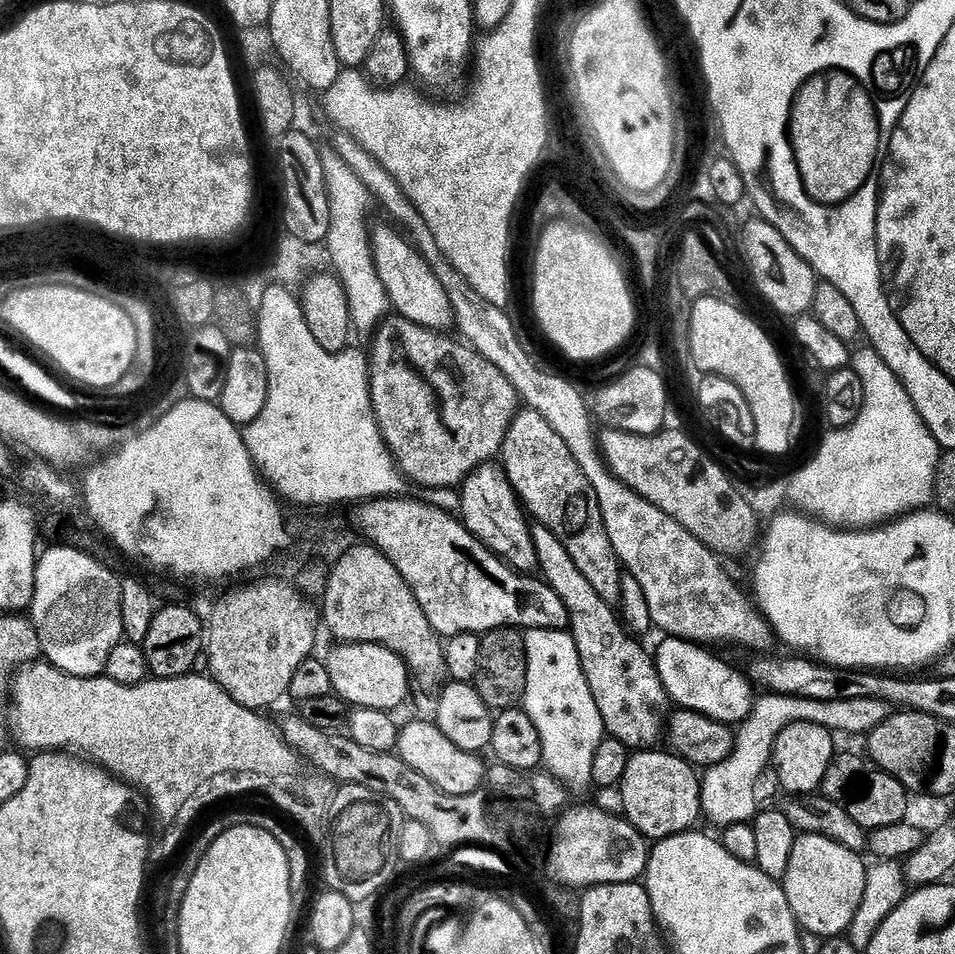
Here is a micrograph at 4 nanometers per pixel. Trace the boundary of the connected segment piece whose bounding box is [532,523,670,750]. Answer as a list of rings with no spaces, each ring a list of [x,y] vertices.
[[[532,524],[534,550],[538,550],[539,571],[543,579],[562,598],[568,611],[570,633],[577,644],[578,657],[594,701],[602,714],[604,731],[609,737],[625,744],[629,750],[652,750],[662,740],[670,715],[668,691],[656,669],[656,661],[629,633],[613,605],[602,602],[594,586],[574,566],[574,558],[566,554],[566,546],[546,530],[546,526]]]

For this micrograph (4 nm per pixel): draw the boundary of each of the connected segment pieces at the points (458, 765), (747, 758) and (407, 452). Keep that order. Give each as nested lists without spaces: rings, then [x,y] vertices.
[[[412,720],[408,725],[403,725],[396,752],[406,762],[406,766],[418,770],[422,778],[430,778],[430,782],[434,782],[434,786],[438,786],[438,790],[446,794],[465,796],[471,792],[480,792],[485,787],[486,764],[480,761],[481,757],[475,752],[467,752],[454,746],[454,742],[450,742],[450,738],[446,738],[446,734],[442,734],[435,723]]]
[[[764,694],[752,706],[752,713],[739,725],[735,733],[736,745],[732,747],[731,755],[703,773],[700,785],[700,811],[709,816],[716,826],[729,824],[746,824],[755,817],[758,811],[756,805],[756,783],[769,767],[772,751],[776,745],[778,734],[786,730],[794,722],[814,722],[828,729],[833,734],[849,732],[856,736],[873,732],[882,722],[893,715],[893,705],[882,700],[839,700],[838,702],[818,702],[817,700],[802,700],[798,696],[777,696]]]
[[[393,315],[391,318],[385,319],[383,323],[381,323],[374,336],[376,342],[372,346],[372,352],[370,351],[372,409],[376,415],[380,433],[382,434],[382,438],[388,443],[388,448],[392,452],[392,459],[395,460],[396,467],[404,473],[405,477],[407,477],[413,485],[420,484],[419,487],[421,489],[456,488],[463,484],[465,478],[468,477],[477,466],[489,463],[489,461],[495,457],[492,455],[494,455],[495,452],[497,455],[497,453],[503,449],[508,427],[512,425],[512,420],[515,419],[518,411],[518,397],[514,386],[510,386],[506,374],[502,374],[502,370],[498,370],[498,366],[486,362],[486,358],[482,358],[479,354],[473,352],[472,349],[468,347],[467,343],[461,342],[459,339],[456,339],[456,341],[450,340],[449,338],[449,335],[431,332],[430,329],[418,326],[406,318]]]

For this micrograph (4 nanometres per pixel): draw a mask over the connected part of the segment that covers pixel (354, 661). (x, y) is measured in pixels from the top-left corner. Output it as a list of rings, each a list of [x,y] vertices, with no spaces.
[[[340,642],[326,663],[330,670],[332,691],[345,700],[352,708],[369,708],[395,713],[396,707],[408,696],[410,677],[408,667],[396,652],[383,648],[380,644],[353,644]]]

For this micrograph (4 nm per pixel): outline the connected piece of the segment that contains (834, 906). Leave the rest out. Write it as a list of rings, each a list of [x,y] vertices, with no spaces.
[[[797,835],[782,887],[796,923],[807,935],[840,938],[848,932],[866,892],[869,869],[864,866],[864,858],[825,836]]]

